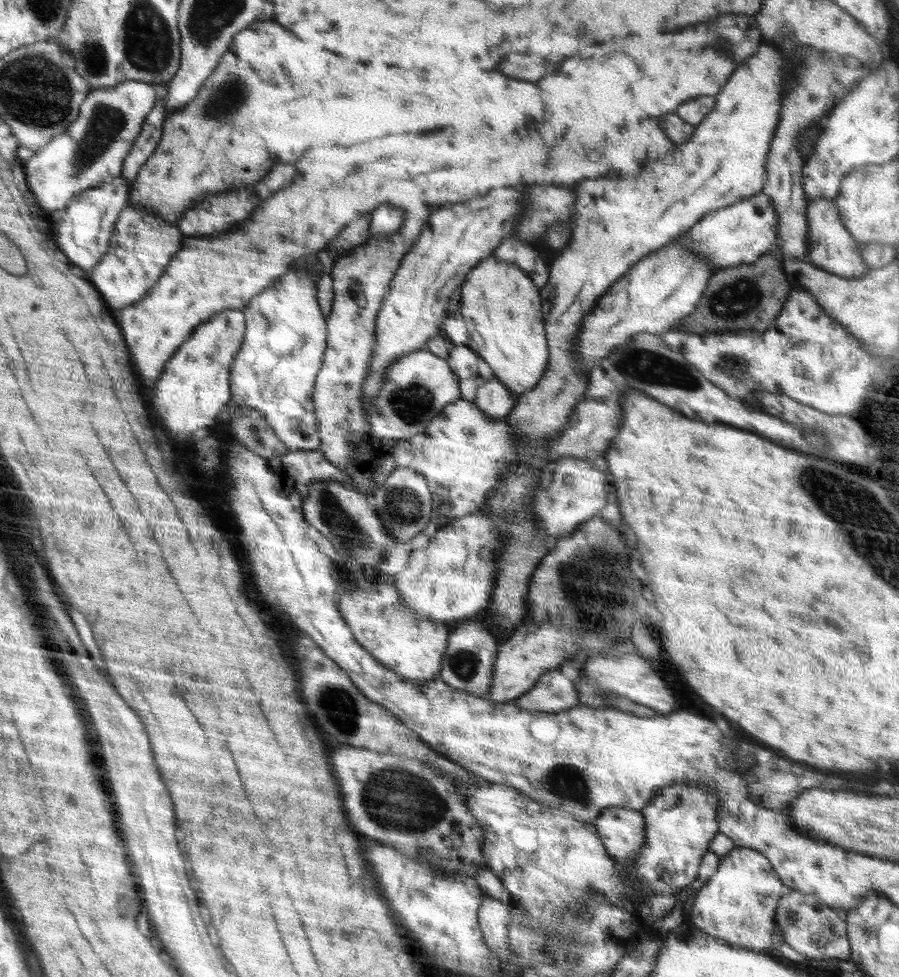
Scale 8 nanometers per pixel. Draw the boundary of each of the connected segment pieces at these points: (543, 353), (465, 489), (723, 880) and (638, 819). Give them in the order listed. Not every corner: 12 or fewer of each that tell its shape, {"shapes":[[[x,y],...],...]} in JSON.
{"shapes":[[[492,255],[459,289],[467,348],[515,396],[549,358],[539,288]],[[459,398],[382,451],[427,480],[437,529],[517,461],[508,416]],[[738,847],[686,920],[732,946],[769,951],[789,890],[761,852]],[[608,807],[593,820],[606,855],[628,865],[644,845],[640,811]]]}

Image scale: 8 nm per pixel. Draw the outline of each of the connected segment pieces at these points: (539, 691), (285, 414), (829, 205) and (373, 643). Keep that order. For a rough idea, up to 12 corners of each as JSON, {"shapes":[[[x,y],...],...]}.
{"shapes":[[[546,671],[515,703],[525,711],[565,711],[580,705],[575,681]],[[305,263],[244,307],[231,402],[321,446],[327,319]],[[835,199],[808,202],[807,263],[846,280],[870,271]],[[341,572],[354,639],[404,681],[440,678],[449,629],[410,612],[393,575],[374,591]]]}

